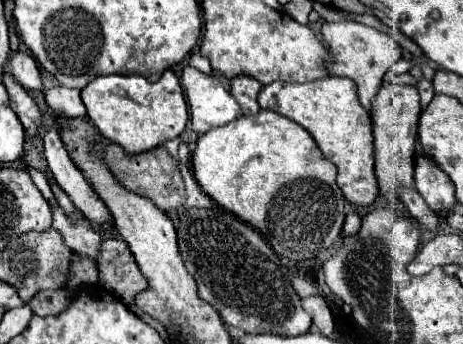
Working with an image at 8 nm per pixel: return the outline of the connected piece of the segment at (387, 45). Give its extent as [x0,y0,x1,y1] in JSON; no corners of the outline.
[320,21,402,111]

